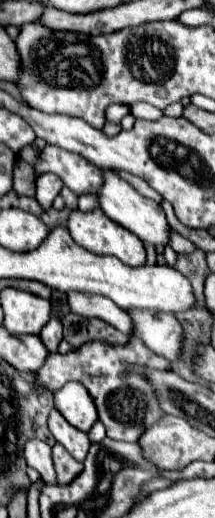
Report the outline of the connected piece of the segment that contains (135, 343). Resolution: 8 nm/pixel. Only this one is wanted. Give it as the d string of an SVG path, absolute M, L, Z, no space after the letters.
M130 337L130 341L124 345L112 345L96 339L80 345L78 349L66 355L52 353L46 359L44 367L38 371L38 381L50 391L62 389L72 379L80 381L92 395L98 413L102 413L100 421L106 427L106 435L118 441L138 441L146 429L150 429L154 423L160 421L160 417L164 417L164 411L158 403L154 385L148 381L148 377L144 373L126 369L124 363L144 369L172 371L170 361L152 353L138 337Z

